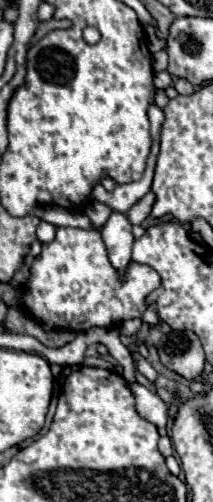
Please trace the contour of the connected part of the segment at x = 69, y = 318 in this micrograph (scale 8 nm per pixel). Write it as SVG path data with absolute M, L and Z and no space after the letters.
M57 228L55 240L43 244L29 274L25 284L29 290L19 292L17 308L31 314L45 332L59 328L85 332L95 326L109 328L121 320L141 318L147 308L145 296L159 286L157 272L135 262L131 262L131 280L119 282L95 228Z

